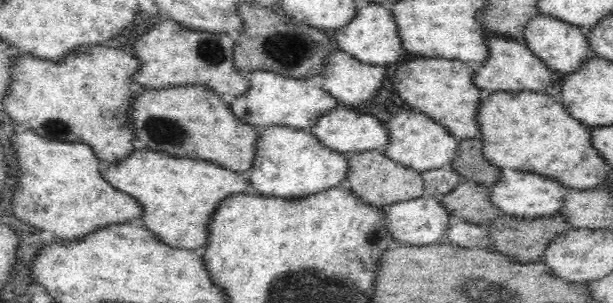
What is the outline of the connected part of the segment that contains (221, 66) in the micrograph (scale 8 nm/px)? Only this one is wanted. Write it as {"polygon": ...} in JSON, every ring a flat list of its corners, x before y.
{"polygon":[[160,16,160,19,162,21,158,21,154,27,150,27,148,29,148,33,144,33,144,35,141,35,136,39,136,43,134,43,134,51,136,59,140,60,140,69,136,71,132,75,133,82,136,81,136,83,139,83,144,88,149,89,168,89,176,86,200,86,204,88,208,88,208,91,212,91,216,93,216,95,220,96,227,104,232,101,232,98,238,97,238,95,244,93,246,87,248,86,248,78,242,77,238,70,236,70,233,60,233,51,234,51,234,41,235,41,235,35,231,33,210,33,210,32,204,32,203,30,191,30,190,28,185,28,181,25,176,25,176,21,170,20,170,21,164,21,164,17]]}

